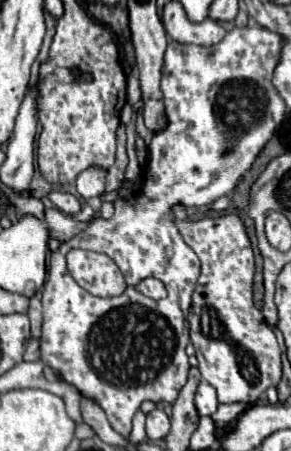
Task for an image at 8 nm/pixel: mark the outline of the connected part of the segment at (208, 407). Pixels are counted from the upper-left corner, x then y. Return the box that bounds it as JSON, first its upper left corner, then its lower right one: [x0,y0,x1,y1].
[196,380,218,416]

